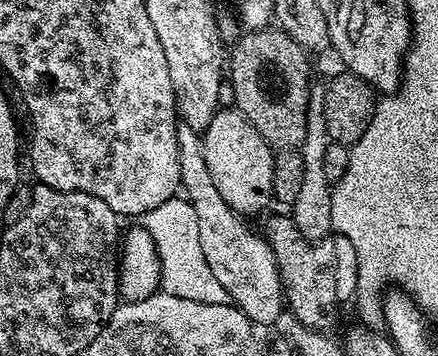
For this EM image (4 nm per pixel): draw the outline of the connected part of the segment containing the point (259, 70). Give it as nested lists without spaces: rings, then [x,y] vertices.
[[[269,26],[248,30],[235,41],[232,52],[232,96],[236,111],[241,112],[252,123],[254,130],[262,134],[266,143],[276,150],[296,150],[306,138],[306,118],[308,117],[308,60],[304,49],[300,48],[279,27]]]

